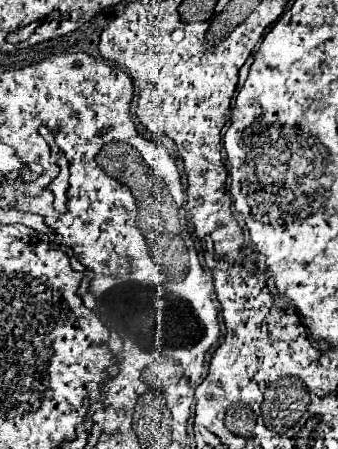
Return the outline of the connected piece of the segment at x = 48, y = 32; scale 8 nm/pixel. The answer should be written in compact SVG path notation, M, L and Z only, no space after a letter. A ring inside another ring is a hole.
M43 18L42 20L44 21L32 36L26 41L18 44L18 49L54 39L58 36L62 36L62 34L68 34L68 32L72 32L72 30L76 30L76 28L78 28L76 24L72 24L74 20L58 20L58 22L56 22L56 20L51 22L45 21L46 19Z

